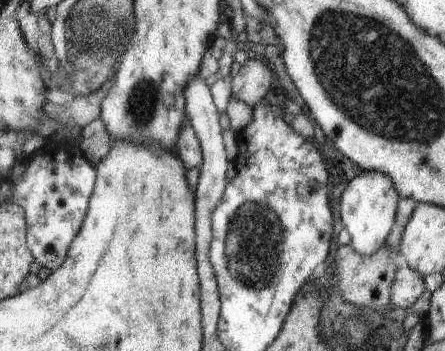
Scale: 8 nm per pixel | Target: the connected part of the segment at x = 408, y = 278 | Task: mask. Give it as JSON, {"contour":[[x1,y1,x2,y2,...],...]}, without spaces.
{"contour":[[408,267,398,268,390,286,391,305,410,311,424,290,424,279,419,273]]}

